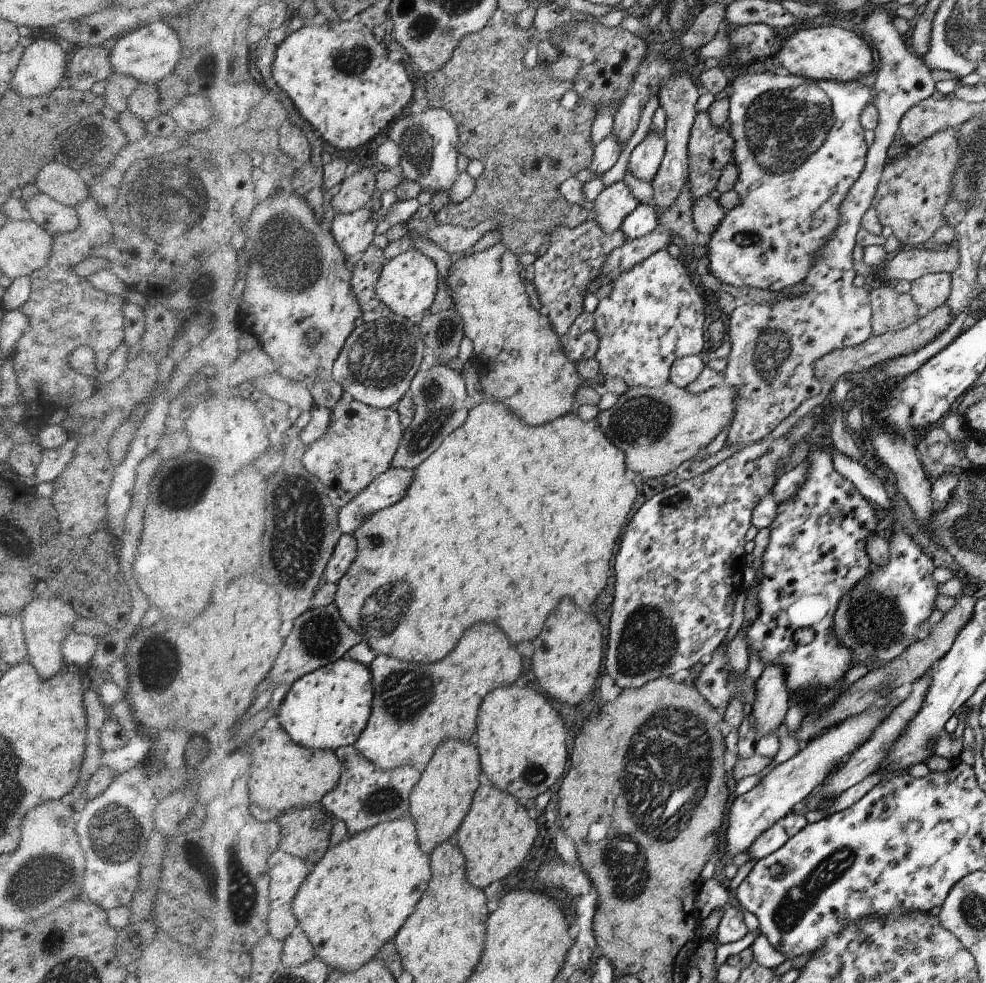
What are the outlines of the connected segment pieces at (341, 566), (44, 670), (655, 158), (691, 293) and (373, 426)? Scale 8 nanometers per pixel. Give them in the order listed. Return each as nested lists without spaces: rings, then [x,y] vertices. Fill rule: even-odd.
[[[344,533],[325,572],[325,582],[339,583],[348,574],[359,555],[357,536]]]
[[[50,596],[36,597],[23,608],[20,617],[27,648],[26,660],[36,669],[42,682],[49,681],[67,666],[61,653],[61,642],[77,627],[78,615],[70,603]]]
[[[659,126],[659,132],[657,133],[654,129],[651,129],[648,132],[646,138],[638,144],[630,155],[627,164],[627,172],[637,179],[646,181],[650,184],[653,181],[653,178],[657,175],[657,172],[660,170],[662,159],[665,156],[667,142],[665,137],[661,134],[660,128],[663,126]]]
[[[666,249],[659,250],[622,273],[612,284],[613,291],[596,303],[593,312],[594,328],[599,339],[594,357],[599,362],[600,373],[621,378],[628,388],[660,388],[670,381],[670,371],[676,360],[690,355],[703,356],[706,306],[680,259],[672,258]]]
[[[354,399],[350,404],[339,404],[335,408],[326,434],[308,446],[302,462],[322,479],[334,506],[342,510],[393,467],[405,431],[398,409],[376,408]]]

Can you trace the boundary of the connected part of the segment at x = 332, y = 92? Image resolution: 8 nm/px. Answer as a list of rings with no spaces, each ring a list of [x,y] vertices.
[[[338,21],[333,24],[325,22],[323,25],[306,27],[294,34],[290,35],[284,42],[279,46],[277,50],[277,59],[275,60],[274,66],[272,68],[272,73],[277,84],[293,99],[299,112],[303,117],[308,120],[315,129],[319,130],[328,143],[340,148],[340,150],[354,150],[355,148],[360,148],[364,144],[368,144],[370,140],[378,138],[392,122],[396,122],[397,118],[401,118],[404,115],[406,107],[412,102],[416,90],[414,90],[414,82],[406,70],[406,66],[403,66],[400,62],[396,63],[390,60],[388,56],[388,49],[386,47],[386,42],[380,43],[376,40],[374,32],[362,23],[362,21]]]

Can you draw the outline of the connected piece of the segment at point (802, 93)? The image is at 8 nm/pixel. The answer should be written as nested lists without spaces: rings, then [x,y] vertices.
[[[759,66],[737,69],[731,73],[731,77],[731,107],[726,127],[732,132],[736,142],[733,161],[737,166],[737,183],[733,189],[738,193],[740,201],[724,215],[718,228],[711,234],[711,239],[707,243],[709,268],[710,272],[726,286],[750,286],[753,288],[752,291],[754,288],[760,288],[760,290],[780,292],[784,288],[801,283],[808,276],[810,268],[813,267],[814,257],[817,258],[817,250],[827,243],[834,231],[837,231],[841,222],[841,204],[852,190],[853,184],[861,178],[861,172],[865,170],[869,147],[864,140],[864,130],[860,128],[859,114],[866,104],[876,99],[876,90],[869,90],[864,83],[858,81],[812,81],[782,70],[767,72]]]

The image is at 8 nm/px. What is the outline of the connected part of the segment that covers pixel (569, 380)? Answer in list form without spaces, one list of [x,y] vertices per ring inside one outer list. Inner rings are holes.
[[[504,242],[469,255],[463,252],[456,256],[447,283],[455,300],[454,308],[463,316],[466,336],[473,342],[472,356],[476,356],[480,372],[487,372],[480,374],[479,378],[483,394],[506,405],[527,425],[535,427],[574,411],[574,400],[583,386],[583,378],[576,374],[576,362],[569,360],[548,316],[543,310],[537,311],[528,306],[526,286],[520,278],[520,263]]]

